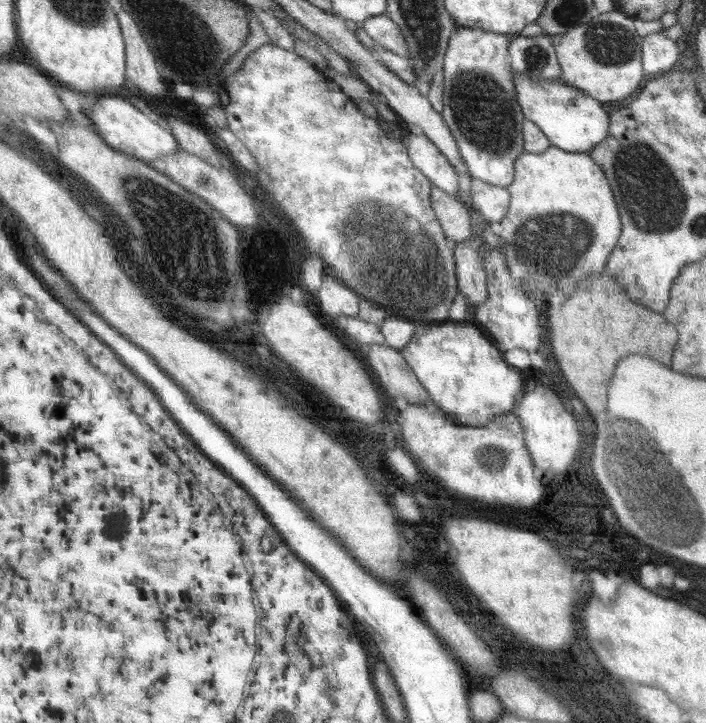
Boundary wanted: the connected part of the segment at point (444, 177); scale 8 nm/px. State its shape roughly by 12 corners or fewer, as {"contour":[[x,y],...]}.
{"contour":[[408,133],[411,160],[434,186],[458,197],[454,165],[426,135]]}

